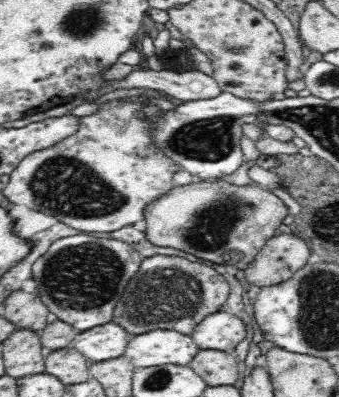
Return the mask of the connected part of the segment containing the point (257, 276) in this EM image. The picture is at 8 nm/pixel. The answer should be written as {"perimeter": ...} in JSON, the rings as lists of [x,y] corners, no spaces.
{"perimeter":[[[277,233],[265,243],[244,269],[246,280],[257,287],[269,287],[291,279],[311,255],[308,244],[295,234]]]}

